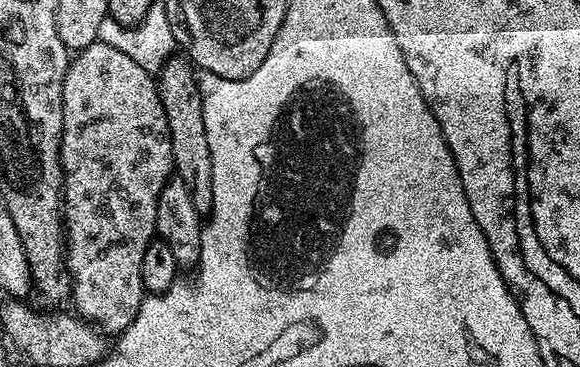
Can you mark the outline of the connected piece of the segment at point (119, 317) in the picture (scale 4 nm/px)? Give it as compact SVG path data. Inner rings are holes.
M94 41L88 47L77 50L73 54L68 71L64 75L64 91L62 92L62 146L58 148L58 160L62 163L64 174L64 232L66 234L66 270L70 272L70 292L73 308L77 316L93 323L110 335L121 335L136 319L140 311L140 303L144 296L140 279L140 263L144 263L144 251L151 241L155 240L154 224L156 223L156 207L160 191L166 186L174 173L172 159L172 143L168 131L168 119L164 107L160 103L158 83L153 72L140 67L139 63L108 43Z

